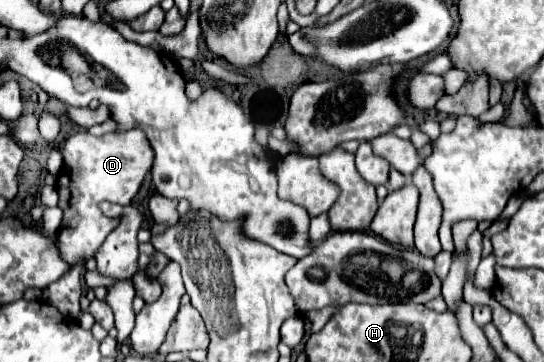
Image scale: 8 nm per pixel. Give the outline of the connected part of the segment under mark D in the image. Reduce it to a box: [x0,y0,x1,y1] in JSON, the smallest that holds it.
[56,130,154,264]

